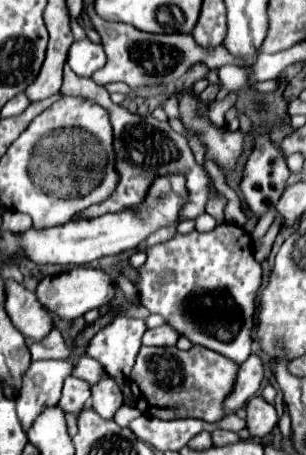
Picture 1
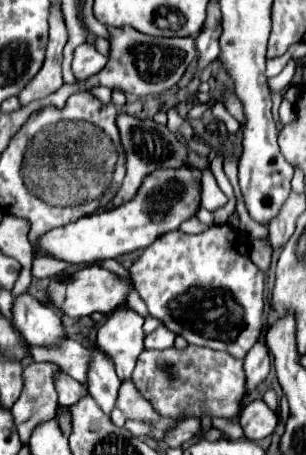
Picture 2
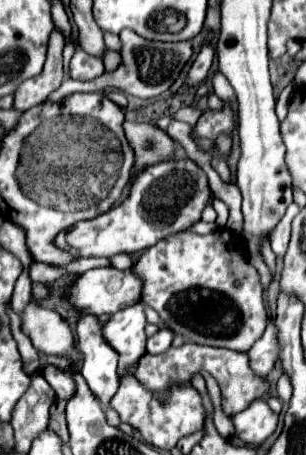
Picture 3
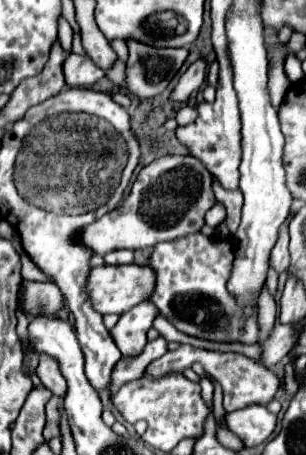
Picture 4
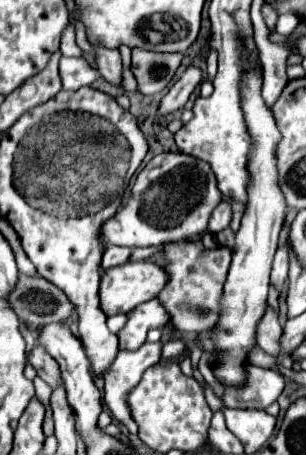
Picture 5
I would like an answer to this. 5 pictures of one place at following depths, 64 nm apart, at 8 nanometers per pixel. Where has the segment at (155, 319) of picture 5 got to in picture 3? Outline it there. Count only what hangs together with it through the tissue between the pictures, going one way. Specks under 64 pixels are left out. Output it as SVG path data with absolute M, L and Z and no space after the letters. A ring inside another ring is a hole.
M140 304L128 306L110 316L102 328L104 340L118 352L118 374L124 376L126 368L136 364L146 352L146 316Z

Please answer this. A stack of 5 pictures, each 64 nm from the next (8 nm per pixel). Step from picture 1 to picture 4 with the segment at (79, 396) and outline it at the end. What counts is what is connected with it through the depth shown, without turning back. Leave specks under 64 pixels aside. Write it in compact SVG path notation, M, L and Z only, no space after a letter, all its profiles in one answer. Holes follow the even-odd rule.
M40 354L40 364L36 368L36 374L42 380L42 384L48 390L52 390L54 396L64 396L66 394L68 384L66 384L66 378L62 376L62 372L60 372L60 368L58 368L54 358Z

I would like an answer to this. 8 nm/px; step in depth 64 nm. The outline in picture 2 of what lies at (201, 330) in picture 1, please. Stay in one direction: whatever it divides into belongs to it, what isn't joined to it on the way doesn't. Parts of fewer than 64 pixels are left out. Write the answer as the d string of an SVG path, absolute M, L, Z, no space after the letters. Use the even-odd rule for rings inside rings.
M216 224L200 234L184 234L174 230L160 236L144 248L140 260L130 268L130 276L140 298L146 302L148 312L174 334L186 338L188 344L224 350L234 358L244 358L264 330L264 274L250 260L248 236L230 224Z

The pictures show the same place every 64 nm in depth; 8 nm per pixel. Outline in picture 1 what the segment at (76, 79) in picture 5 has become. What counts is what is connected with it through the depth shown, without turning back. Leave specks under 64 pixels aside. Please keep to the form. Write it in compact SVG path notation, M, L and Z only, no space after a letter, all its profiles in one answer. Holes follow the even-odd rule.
M84 38L84 40L76 40L70 46L68 66L72 68L72 72L76 76L90 78L104 64L106 64L106 56L104 56L104 48L100 44L94 44L88 38Z

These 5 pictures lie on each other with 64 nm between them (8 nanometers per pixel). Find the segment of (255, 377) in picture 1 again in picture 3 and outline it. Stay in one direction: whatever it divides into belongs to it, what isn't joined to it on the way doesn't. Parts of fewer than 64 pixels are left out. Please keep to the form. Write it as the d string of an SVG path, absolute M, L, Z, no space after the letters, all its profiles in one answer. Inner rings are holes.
M272 322L268 324L266 332L262 334L262 338L246 352L250 358L250 368L254 370L256 376L266 378L268 372L274 368L278 356L278 344L276 344L276 328L272 328Z

